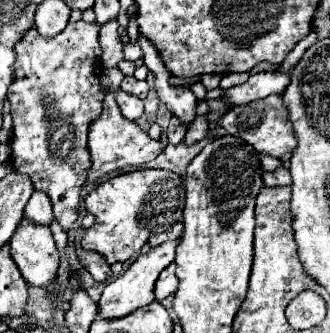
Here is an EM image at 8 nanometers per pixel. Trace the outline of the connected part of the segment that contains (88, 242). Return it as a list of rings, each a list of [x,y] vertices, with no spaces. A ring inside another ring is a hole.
[[[142,169],[112,177],[98,185],[84,199],[86,209],[96,217],[92,229],[86,229],[82,247],[102,253],[112,265],[116,261],[128,261],[136,257],[150,235],[168,231],[182,219],[184,209],[184,185],[180,175],[164,169]]]

